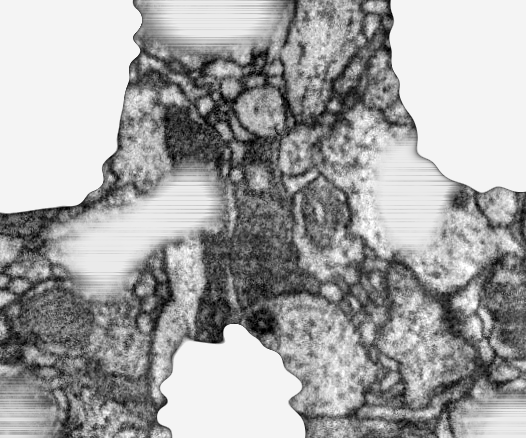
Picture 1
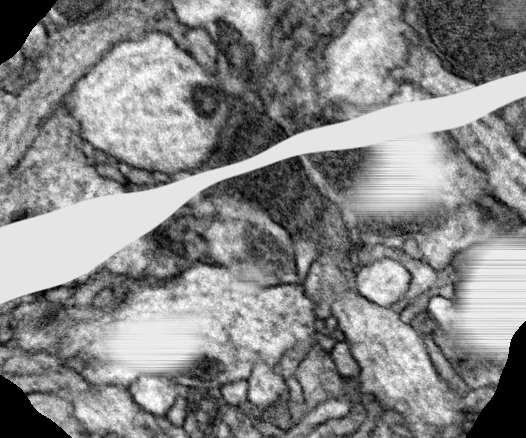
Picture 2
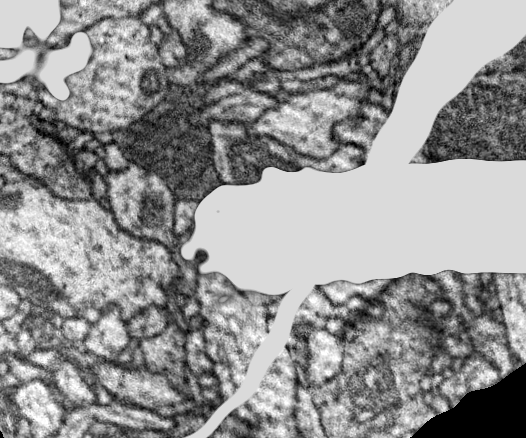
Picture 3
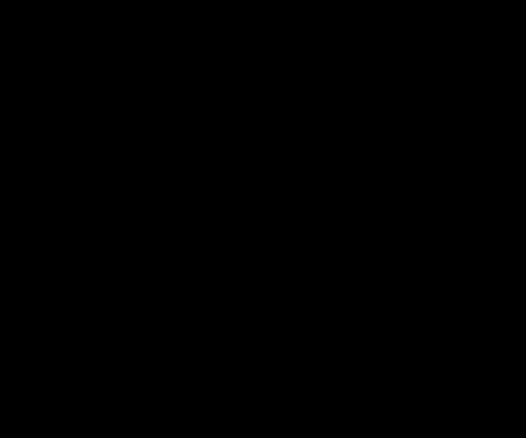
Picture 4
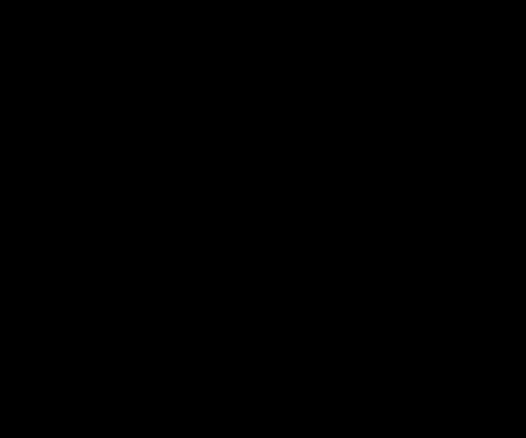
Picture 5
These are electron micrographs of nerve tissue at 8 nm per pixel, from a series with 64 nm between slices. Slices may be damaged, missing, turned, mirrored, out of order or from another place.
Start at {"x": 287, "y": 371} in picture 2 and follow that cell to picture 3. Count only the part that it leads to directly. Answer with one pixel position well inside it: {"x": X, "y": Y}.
{"x": 153, "y": 319}

